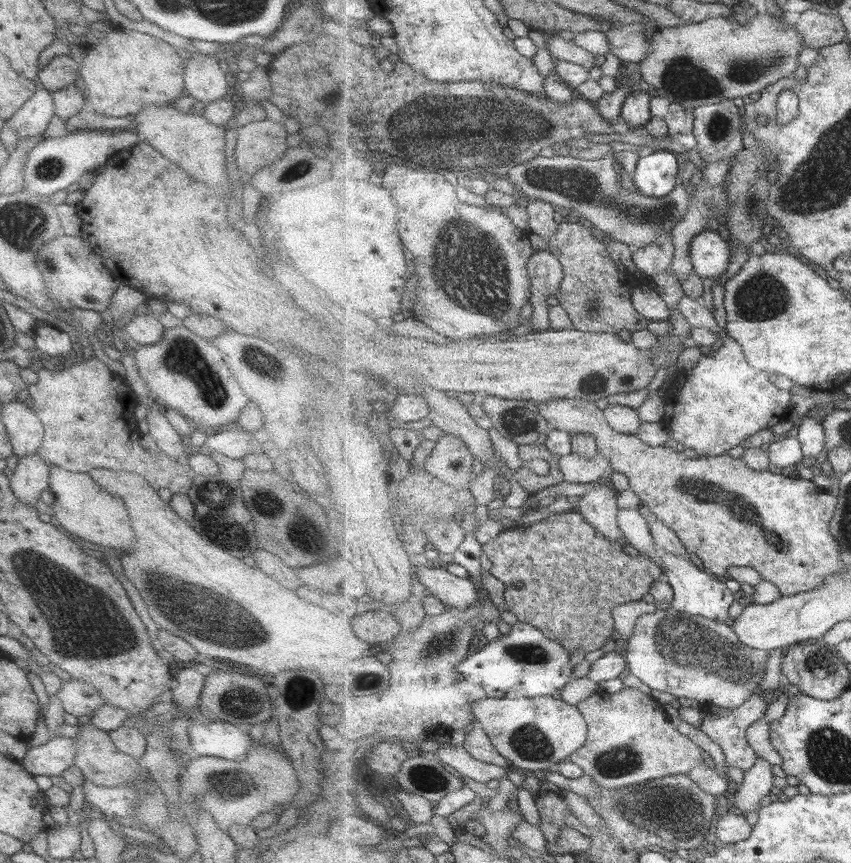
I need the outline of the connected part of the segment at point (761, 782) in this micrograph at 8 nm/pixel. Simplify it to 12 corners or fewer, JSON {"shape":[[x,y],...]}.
{"shape":[[758,757],[727,802],[758,813],[775,786],[773,763]]}

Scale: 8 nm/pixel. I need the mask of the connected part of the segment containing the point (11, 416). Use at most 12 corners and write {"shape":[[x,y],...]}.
{"shape":[[19,400],[1,405],[12,454],[35,453],[43,425]]}

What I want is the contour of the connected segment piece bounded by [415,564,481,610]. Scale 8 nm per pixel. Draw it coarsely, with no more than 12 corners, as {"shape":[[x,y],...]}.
{"shape":[[416,566],[420,582],[445,605],[461,610],[481,602],[471,578]]}

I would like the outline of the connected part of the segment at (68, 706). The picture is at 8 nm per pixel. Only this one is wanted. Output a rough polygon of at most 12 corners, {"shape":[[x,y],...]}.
{"shape":[[63,680],[54,696],[75,717],[105,705],[87,682]]}

